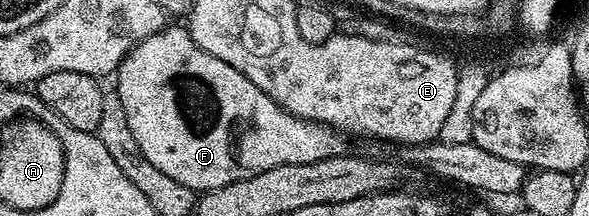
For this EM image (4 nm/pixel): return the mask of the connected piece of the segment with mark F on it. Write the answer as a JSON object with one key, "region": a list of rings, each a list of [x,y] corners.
{"region":[[[168,25],[157,35],[143,39],[120,62],[115,79],[115,94],[120,96],[130,131],[134,133],[134,141],[138,141],[138,149],[146,161],[162,169],[166,177],[174,177],[174,181],[197,193],[249,179],[278,165],[317,163],[323,159],[334,159],[349,150],[349,140],[335,127],[297,119],[266,97],[259,83],[238,73],[234,65],[226,65],[226,61],[206,53],[206,49],[198,46],[183,26]]]}

